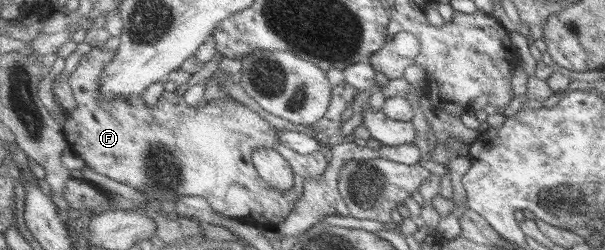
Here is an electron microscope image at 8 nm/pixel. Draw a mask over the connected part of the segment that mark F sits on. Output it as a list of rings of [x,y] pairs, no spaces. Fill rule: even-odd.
[[[92,48],[81,58],[79,67],[69,75],[69,85],[77,101],[75,110],[69,112],[63,124],[64,134],[70,148],[75,151],[91,170],[124,183],[146,195],[146,205],[157,210],[163,199],[179,201],[181,197],[204,197],[222,217],[240,218],[243,221],[272,228],[279,225],[290,213],[298,195],[302,193],[306,179],[318,179],[326,168],[325,154],[299,155],[276,139],[278,129],[263,120],[257,113],[235,101],[219,101],[213,105],[199,105],[191,109],[181,99],[153,101],[152,97],[133,95],[105,99],[101,95],[101,76],[105,68],[115,59],[117,49]],[[259,148],[273,149],[291,168],[293,187],[282,193],[269,187],[258,175],[251,163],[251,154]]]

